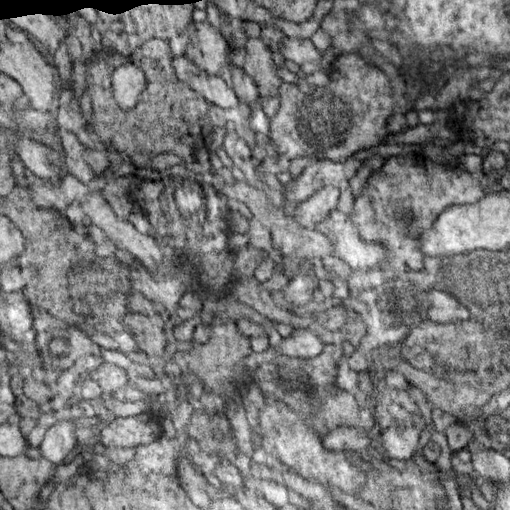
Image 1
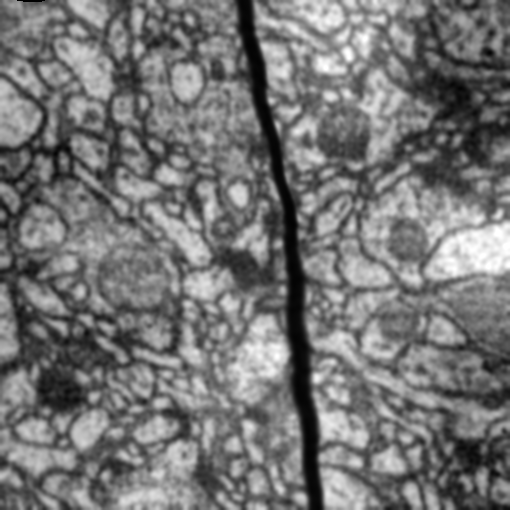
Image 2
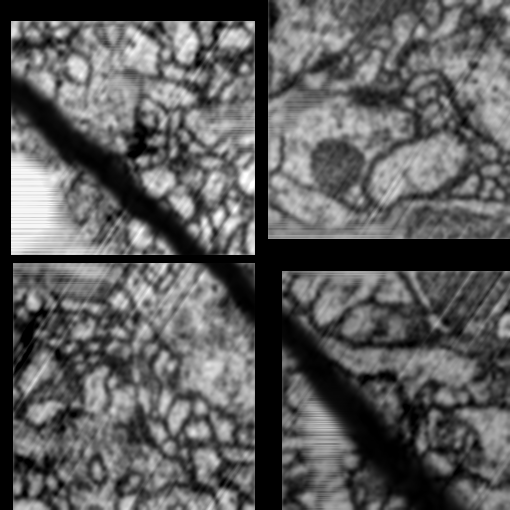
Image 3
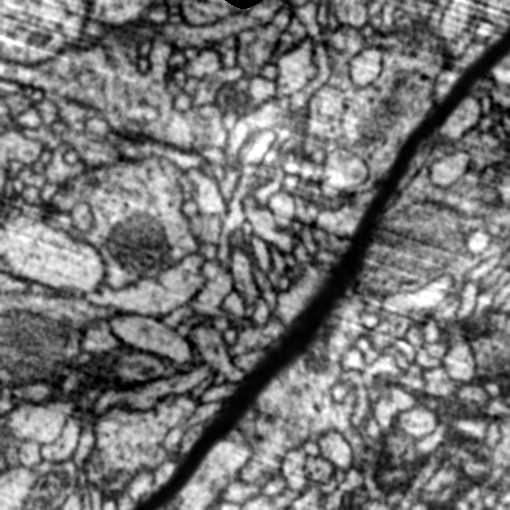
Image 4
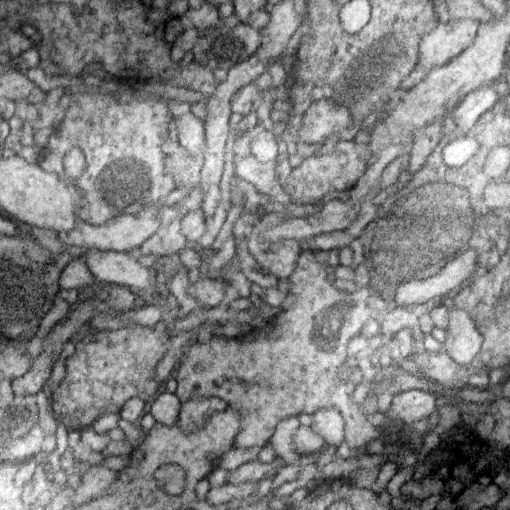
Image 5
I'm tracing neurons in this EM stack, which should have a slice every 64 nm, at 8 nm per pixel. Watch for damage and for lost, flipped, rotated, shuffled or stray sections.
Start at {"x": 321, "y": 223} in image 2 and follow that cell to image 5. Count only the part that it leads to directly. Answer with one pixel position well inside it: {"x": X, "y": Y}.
{"x": 189, "y": 128}

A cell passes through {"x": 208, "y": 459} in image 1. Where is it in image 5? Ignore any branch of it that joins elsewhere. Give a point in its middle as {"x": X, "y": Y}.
{"x": 327, "y": 424}

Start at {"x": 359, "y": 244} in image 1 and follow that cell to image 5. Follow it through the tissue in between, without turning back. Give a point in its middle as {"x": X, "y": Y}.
{"x": 121, "y": 233}

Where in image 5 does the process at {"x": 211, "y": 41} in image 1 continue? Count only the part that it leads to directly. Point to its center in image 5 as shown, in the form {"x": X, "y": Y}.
{"x": 282, "y": 21}

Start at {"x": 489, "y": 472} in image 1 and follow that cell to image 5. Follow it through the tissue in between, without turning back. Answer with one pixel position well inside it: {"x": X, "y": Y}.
{"x": 16, "y": 450}

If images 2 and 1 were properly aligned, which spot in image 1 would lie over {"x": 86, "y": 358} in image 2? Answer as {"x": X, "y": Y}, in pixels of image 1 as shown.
{"x": 54, "y": 368}

